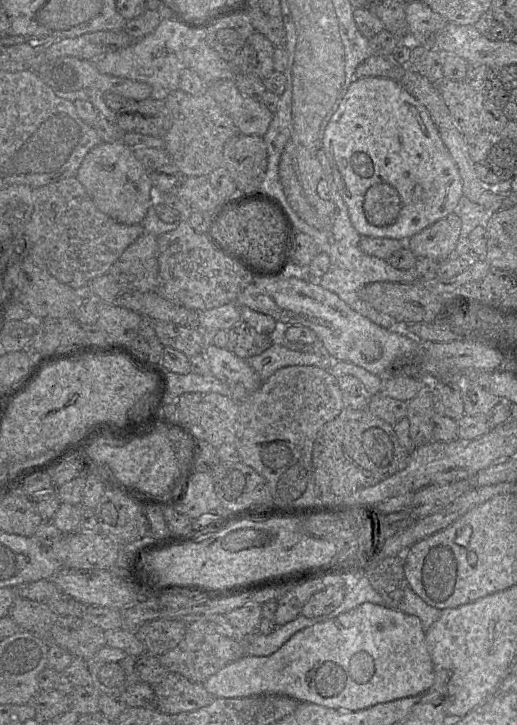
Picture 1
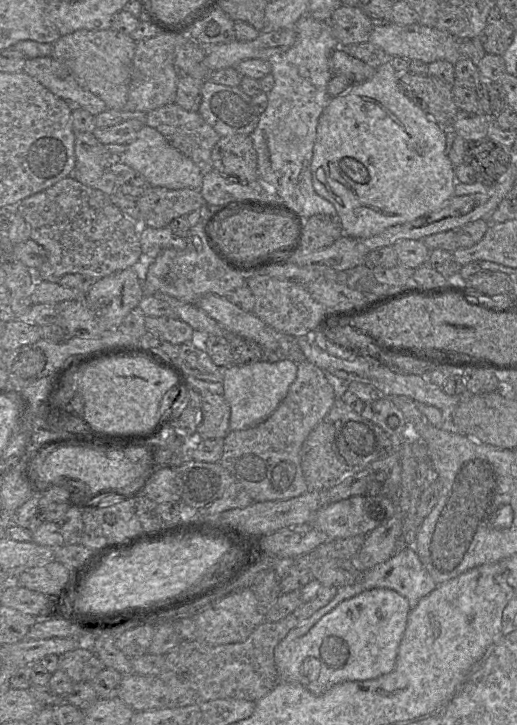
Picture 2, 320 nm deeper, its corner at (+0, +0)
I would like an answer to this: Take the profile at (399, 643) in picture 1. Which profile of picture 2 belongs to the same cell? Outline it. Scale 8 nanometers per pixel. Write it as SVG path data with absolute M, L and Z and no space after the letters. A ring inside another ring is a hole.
M390 588L366 590L343 600L325 614L305 635L290 643L288 657L285 657L277 666L279 681L296 682L314 694L322 694L341 682L369 680L391 672L396 665L409 612L408 600Z

